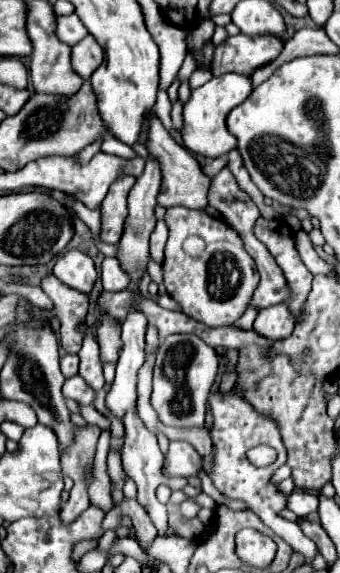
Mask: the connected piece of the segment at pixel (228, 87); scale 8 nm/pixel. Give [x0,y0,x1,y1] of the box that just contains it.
[182,72,252,158]

